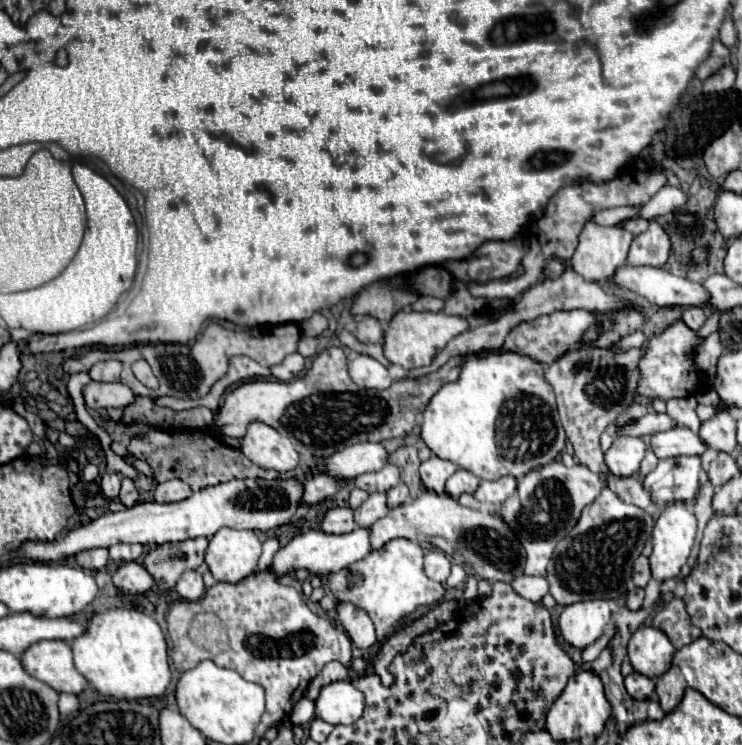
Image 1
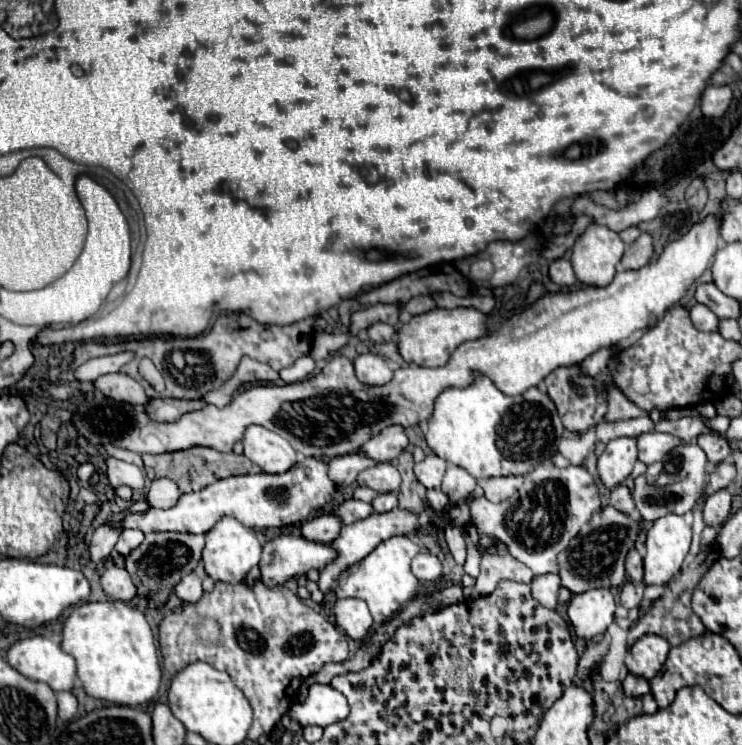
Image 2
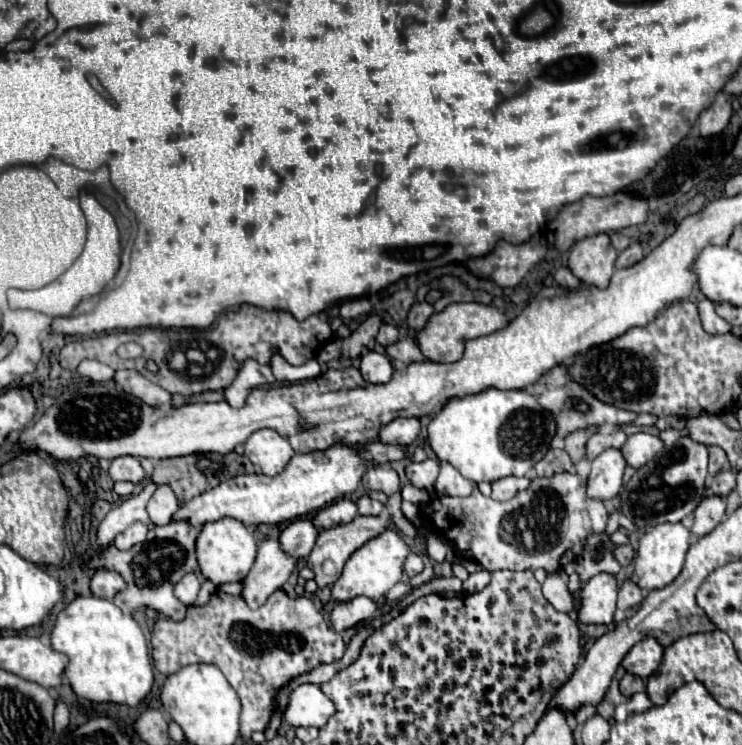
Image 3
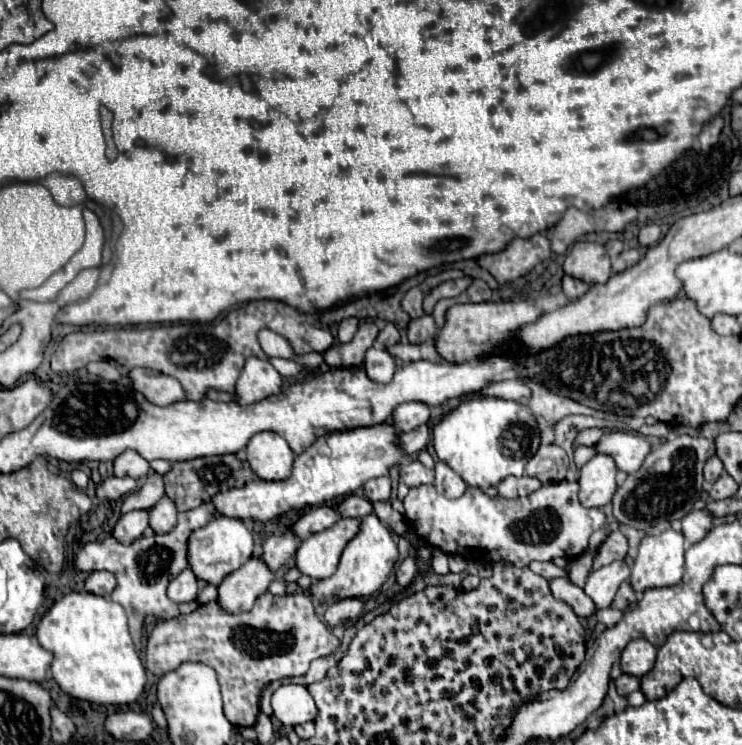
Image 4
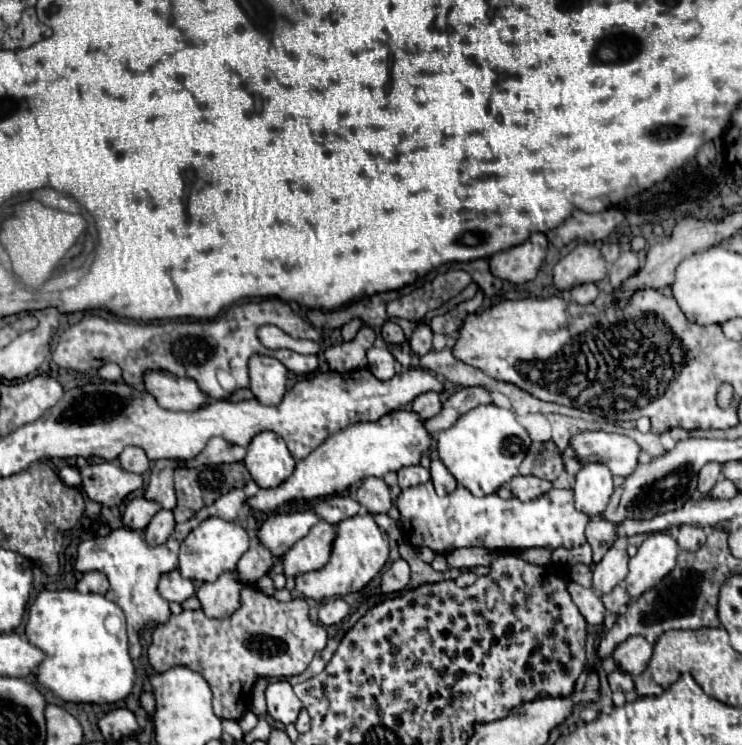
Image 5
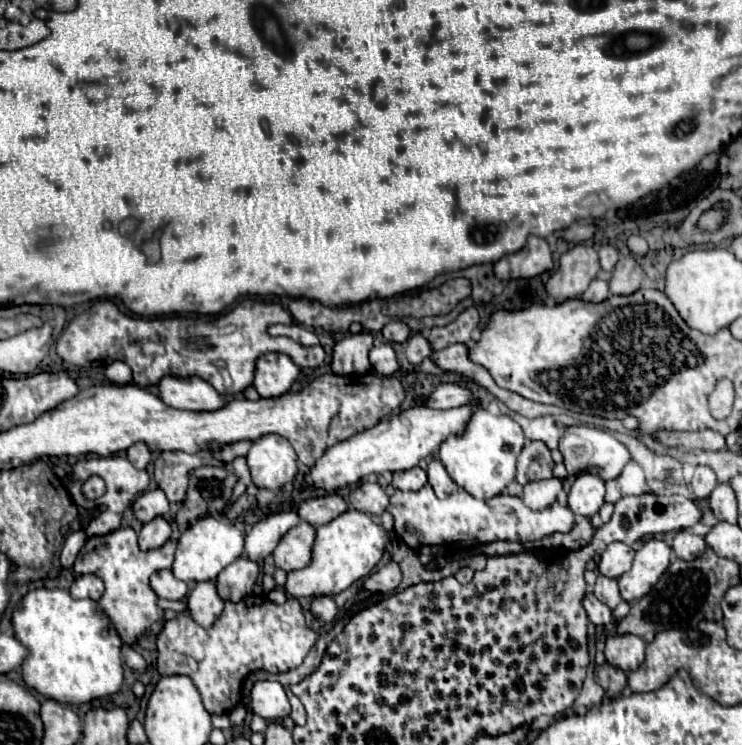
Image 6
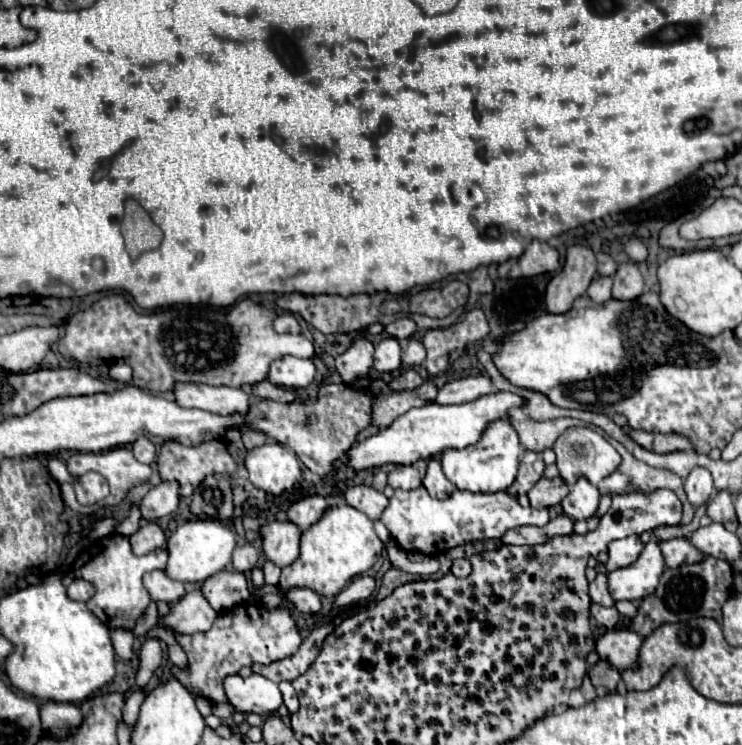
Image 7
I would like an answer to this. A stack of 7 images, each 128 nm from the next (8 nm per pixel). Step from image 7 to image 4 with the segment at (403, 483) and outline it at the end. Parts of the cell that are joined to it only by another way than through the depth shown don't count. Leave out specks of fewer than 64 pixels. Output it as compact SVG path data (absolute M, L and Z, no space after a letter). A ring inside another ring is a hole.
M410 460L400 464L400 480L408 486L408 488L418 488L422 484L432 484L434 482L434 470L426 468L424 464L420 464L418 460Z

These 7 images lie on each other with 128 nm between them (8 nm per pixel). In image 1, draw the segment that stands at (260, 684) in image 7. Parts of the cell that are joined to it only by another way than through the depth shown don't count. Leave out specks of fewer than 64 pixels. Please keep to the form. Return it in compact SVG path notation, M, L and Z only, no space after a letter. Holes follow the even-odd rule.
M342 680L320 690L316 700L316 716L328 724L354 724L366 708L366 696L352 682Z

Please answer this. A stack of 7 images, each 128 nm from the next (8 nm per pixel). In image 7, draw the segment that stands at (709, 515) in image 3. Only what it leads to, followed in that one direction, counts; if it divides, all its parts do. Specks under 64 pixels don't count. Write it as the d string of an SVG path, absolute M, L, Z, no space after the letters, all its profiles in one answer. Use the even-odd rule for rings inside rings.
M672 538L660 544L666 566L678 568L682 564L696 564L704 558L704 554L688 540L688 538Z

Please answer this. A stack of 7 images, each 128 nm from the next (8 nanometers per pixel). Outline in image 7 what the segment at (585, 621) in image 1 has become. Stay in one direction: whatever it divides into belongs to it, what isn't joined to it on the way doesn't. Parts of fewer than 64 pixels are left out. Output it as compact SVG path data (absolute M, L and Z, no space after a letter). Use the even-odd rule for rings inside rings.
M626 536L620 540L610 542L608 546L608 560L606 560L606 570L618 570L630 566L642 552L644 544L640 542L640 536Z

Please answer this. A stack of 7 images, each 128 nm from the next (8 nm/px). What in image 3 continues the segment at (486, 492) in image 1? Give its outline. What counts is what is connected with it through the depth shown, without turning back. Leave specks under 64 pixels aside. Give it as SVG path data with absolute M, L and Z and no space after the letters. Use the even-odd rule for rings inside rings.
M506 476L506 478L492 482L492 498L494 500L510 500L518 492L516 482L518 482L518 478L514 478L514 476Z

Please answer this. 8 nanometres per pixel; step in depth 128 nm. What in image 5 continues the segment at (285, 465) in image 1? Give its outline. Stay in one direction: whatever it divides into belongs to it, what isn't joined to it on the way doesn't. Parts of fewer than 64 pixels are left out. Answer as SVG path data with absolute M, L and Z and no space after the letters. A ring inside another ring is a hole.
M260 432L248 444L244 466L260 488L276 488L292 474L294 458L278 434Z

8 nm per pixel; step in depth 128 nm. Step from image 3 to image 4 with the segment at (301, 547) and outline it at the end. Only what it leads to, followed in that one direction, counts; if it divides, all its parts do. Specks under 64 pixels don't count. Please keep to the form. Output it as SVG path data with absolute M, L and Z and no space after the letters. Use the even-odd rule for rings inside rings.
M284 528L278 534L268 536L266 542L262 544L264 562L272 570L278 570L280 566L284 566L296 554L298 546L300 546L300 542L296 538L296 532L292 528Z

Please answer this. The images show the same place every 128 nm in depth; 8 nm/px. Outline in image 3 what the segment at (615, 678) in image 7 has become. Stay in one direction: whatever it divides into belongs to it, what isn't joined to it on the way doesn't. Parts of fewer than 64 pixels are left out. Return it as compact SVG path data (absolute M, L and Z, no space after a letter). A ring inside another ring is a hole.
M626 674L622 680L620 680L620 692L630 698L632 694L636 692L646 692L646 682L640 678L640 676L632 676L632 674Z

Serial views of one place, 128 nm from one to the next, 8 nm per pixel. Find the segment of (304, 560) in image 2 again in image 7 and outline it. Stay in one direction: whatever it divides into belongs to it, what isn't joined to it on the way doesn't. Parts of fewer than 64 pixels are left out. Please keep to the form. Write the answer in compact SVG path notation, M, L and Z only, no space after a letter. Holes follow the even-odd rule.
M196 588L188 592L184 598L180 598L176 604L172 604L170 614L162 618L162 624L168 626L172 632L194 634L194 632L206 632L214 624L216 616L218 612L204 598L202 590Z

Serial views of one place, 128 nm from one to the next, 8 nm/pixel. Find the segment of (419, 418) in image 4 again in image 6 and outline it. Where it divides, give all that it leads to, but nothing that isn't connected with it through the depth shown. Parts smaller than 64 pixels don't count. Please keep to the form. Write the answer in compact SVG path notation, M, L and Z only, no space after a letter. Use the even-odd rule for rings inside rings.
M440 384L426 400L428 408L438 408L438 410L450 410L464 406L468 400L470 392L462 384Z

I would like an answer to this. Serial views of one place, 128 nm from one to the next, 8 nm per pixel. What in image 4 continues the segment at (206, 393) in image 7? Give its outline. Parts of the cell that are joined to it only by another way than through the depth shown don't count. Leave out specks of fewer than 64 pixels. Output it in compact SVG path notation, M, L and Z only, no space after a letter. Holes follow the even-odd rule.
M132 368L128 372L128 378L132 386L140 394L144 394L144 398L152 404L168 406L184 400L184 390L180 388L178 380L172 380L172 376L164 376L158 372L154 374L152 370L146 370L146 368Z

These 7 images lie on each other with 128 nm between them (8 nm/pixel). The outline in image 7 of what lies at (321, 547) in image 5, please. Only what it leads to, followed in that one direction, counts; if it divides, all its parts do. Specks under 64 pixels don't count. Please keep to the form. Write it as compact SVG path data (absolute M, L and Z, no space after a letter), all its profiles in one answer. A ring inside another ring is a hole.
M272 522L260 530L264 540L264 554L276 566L284 568L300 556L302 530L292 522Z

